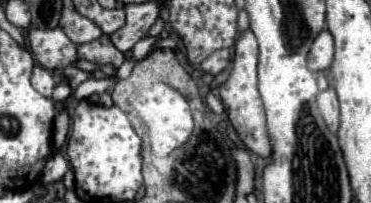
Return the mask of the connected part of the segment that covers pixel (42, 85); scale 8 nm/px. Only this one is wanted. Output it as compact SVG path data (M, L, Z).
M36 64L34 72L32 72L32 86L34 86L42 96L52 98L52 90L54 90L54 86L56 86L52 72L46 70L46 68L42 68L40 64Z

